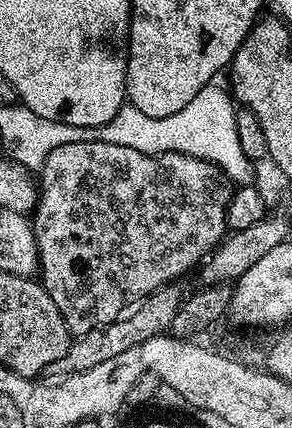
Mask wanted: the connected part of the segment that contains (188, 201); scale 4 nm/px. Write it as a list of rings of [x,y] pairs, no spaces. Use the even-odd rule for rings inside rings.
[[[100,141],[60,144],[60,148],[48,152],[40,171],[40,193],[32,211],[32,225],[38,241],[40,281],[48,296],[52,296],[52,304],[60,308],[60,316],[64,316],[66,327],[69,328],[71,335],[87,334],[92,332],[92,328],[112,324],[117,318],[123,317],[135,304],[145,302],[147,296],[157,292],[161,286],[177,283],[181,274],[188,273],[194,265],[195,269],[223,241],[228,230],[226,207],[223,199],[214,198],[214,174],[216,175],[214,163],[205,162],[204,159],[196,156],[145,154],[136,152],[136,148],[124,148],[120,144]]]

